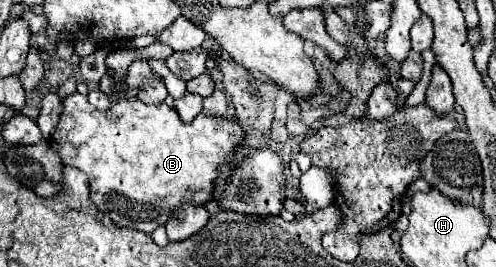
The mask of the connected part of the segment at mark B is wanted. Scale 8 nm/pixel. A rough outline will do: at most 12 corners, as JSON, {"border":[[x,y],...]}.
{"border":[[65,97],[49,137],[91,201],[151,235],[207,205],[243,127]]}

